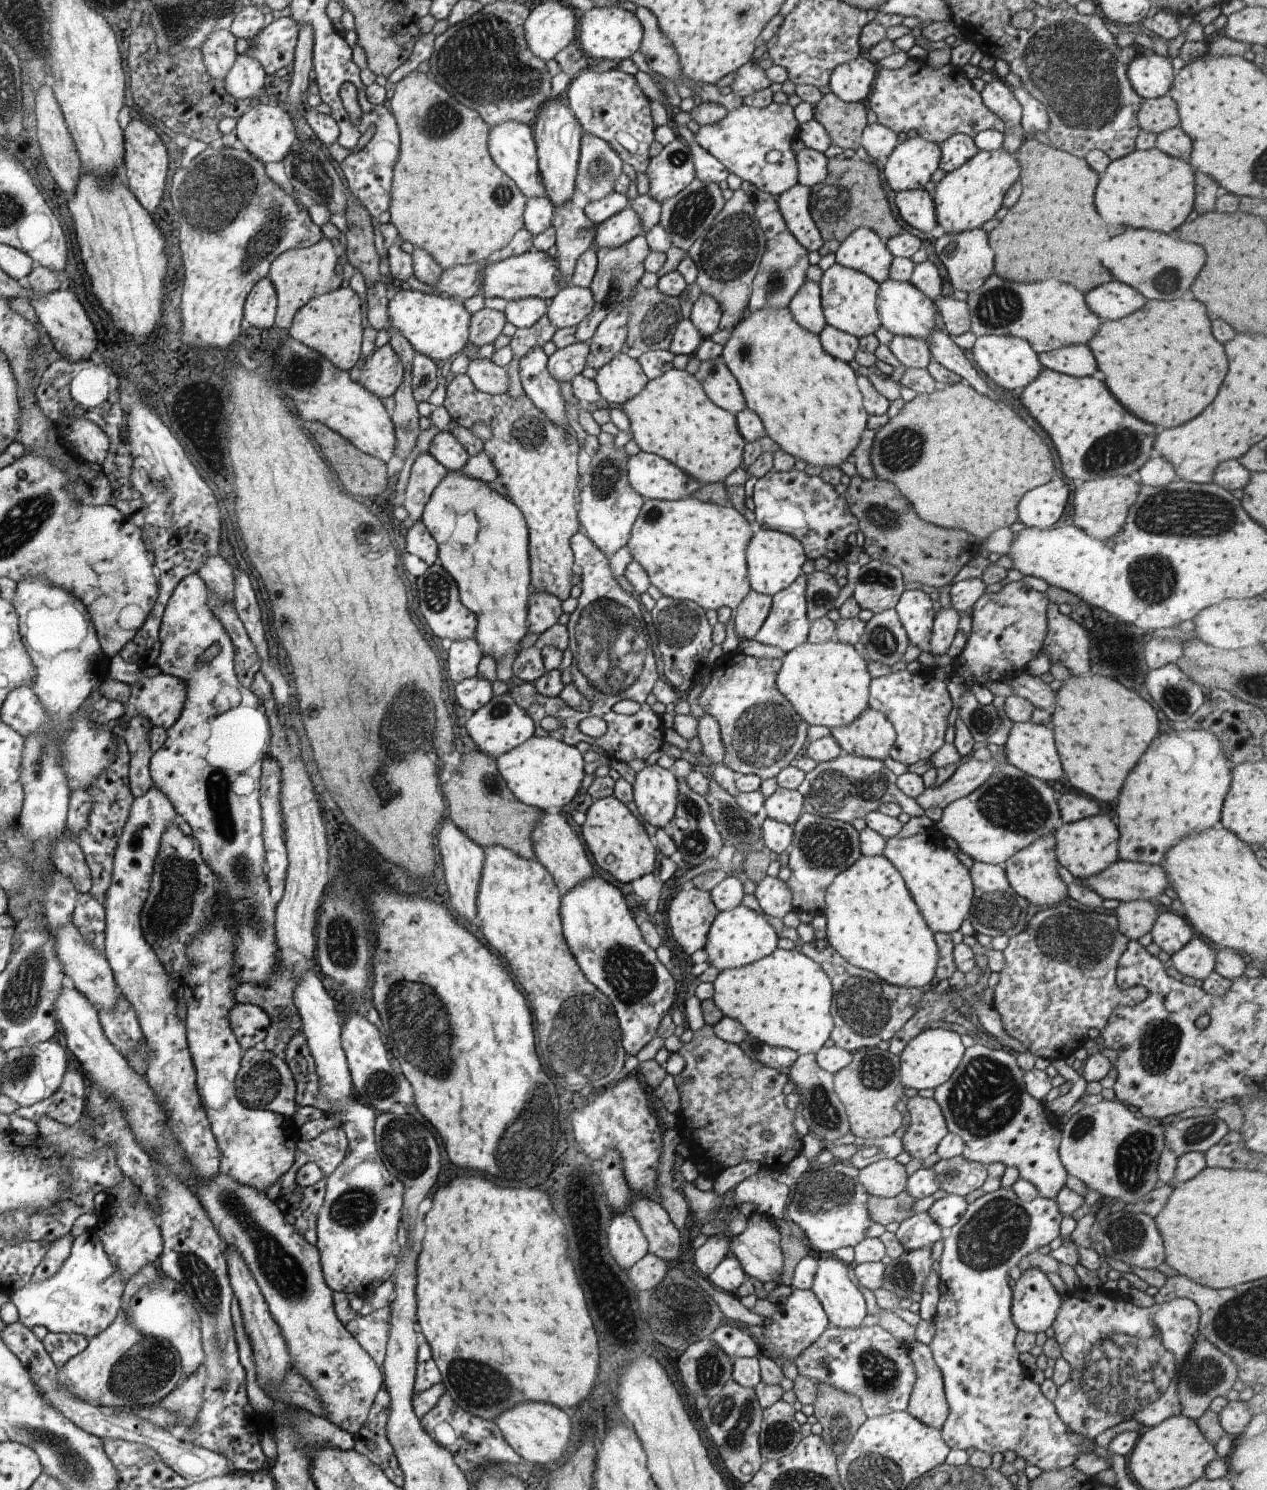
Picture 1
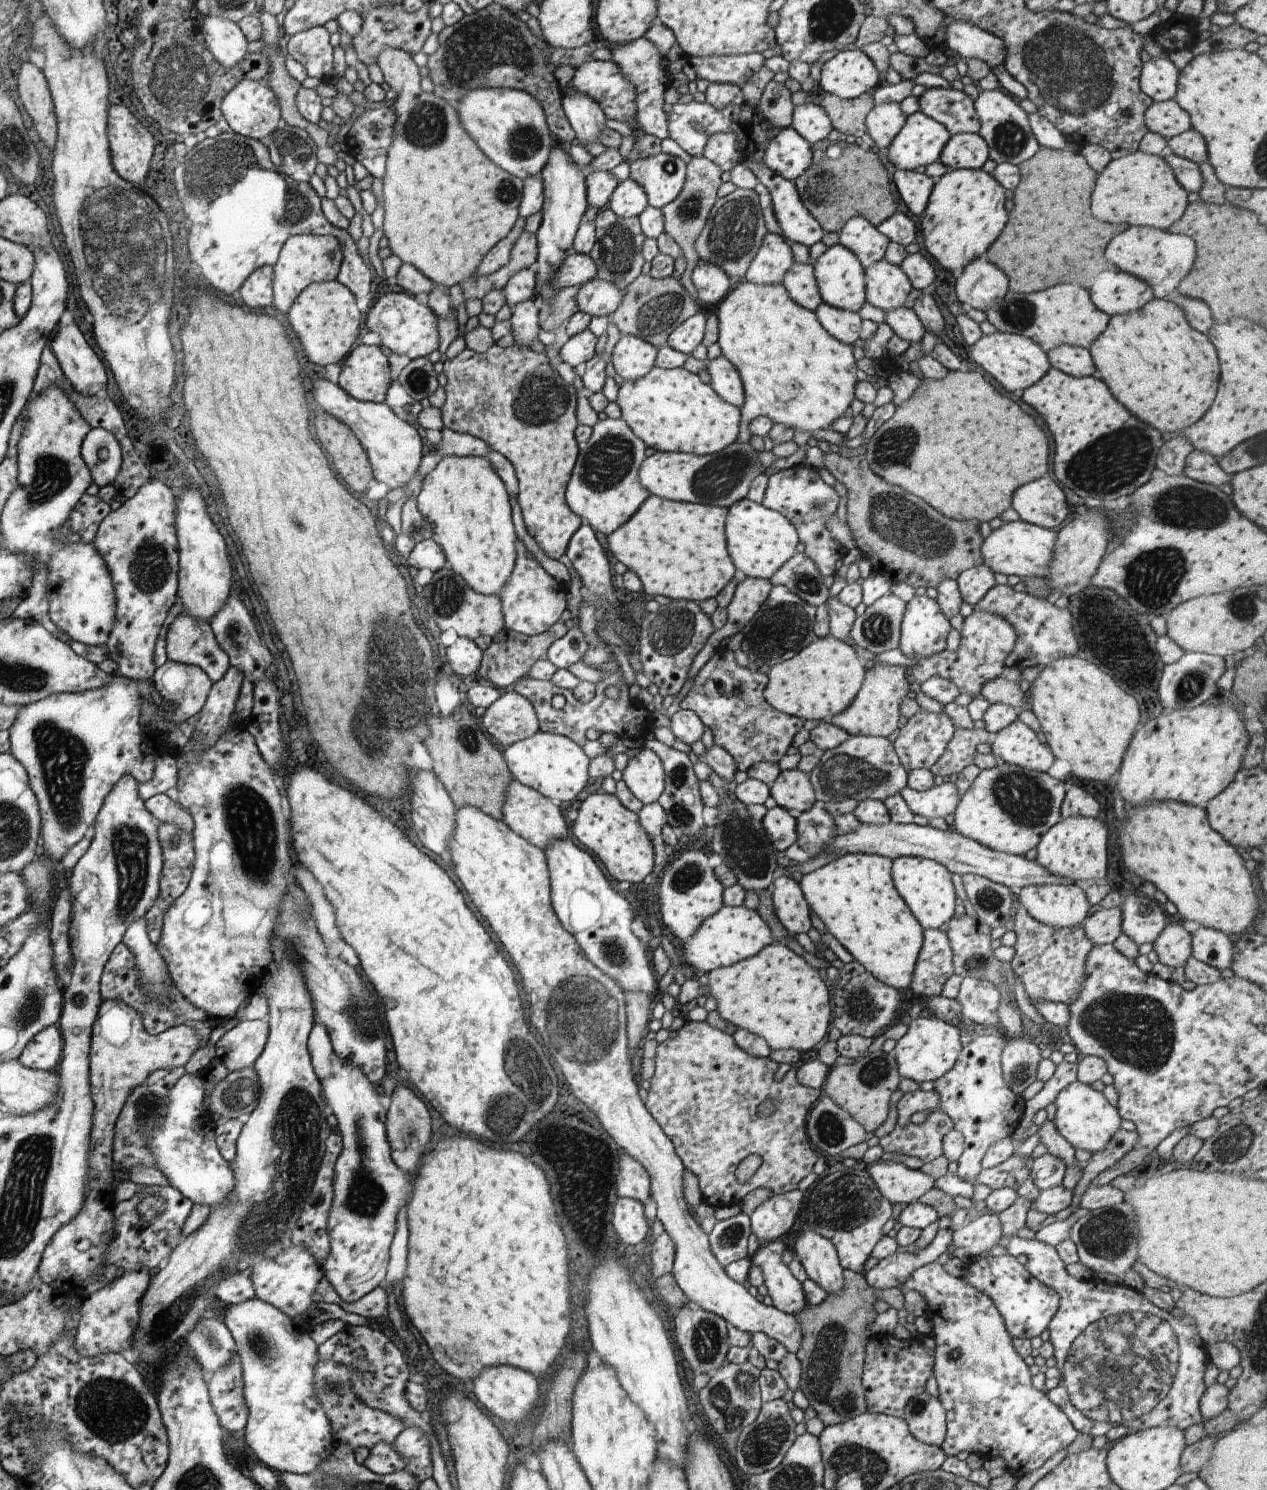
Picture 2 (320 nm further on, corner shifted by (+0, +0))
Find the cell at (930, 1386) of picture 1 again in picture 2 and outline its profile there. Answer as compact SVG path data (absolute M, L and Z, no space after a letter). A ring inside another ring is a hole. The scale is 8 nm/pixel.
M926 1392L914 1396L904 1417L910 1433L920 1442L942 1447L947 1434L946 1410L940 1400Z

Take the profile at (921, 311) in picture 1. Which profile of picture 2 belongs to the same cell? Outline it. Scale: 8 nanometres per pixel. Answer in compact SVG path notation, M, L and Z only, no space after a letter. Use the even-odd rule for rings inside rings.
M885 259L866 269L866 303L884 312L894 308L906 308L906 299L912 289L910 280L901 268Z

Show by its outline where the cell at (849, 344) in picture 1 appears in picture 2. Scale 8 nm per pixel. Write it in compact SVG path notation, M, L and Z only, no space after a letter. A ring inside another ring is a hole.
M822 302L815 314L820 325L834 339L844 344L854 345L861 338L861 318L856 312L840 310Z

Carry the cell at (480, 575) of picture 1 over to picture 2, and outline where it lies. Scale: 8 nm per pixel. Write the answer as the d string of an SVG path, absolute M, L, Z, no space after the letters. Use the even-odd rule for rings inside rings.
M450 456L440 460L438 466L424 478L422 491L417 497L417 508L433 530L431 539L444 550L446 562L450 563L454 572L465 580L470 589L486 596L500 596L516 564L518 534L512 523L511 504L506 486L487 458Z

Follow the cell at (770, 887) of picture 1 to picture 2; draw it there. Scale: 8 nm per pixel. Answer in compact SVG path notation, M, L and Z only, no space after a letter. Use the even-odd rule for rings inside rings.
M790 877L774 882L771 892L772 905L778 920L791 935L807 934L812 928L809 905L801 888Z

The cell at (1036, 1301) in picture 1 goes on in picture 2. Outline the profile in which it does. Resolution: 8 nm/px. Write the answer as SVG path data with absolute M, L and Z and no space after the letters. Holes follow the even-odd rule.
M1010 1254L990 1255L984 1260L970 1262L967 1264L966 1274L961 1278L966 1280L966 1284L974 1286L994 1302L1008 1334L1013 1338L1032 1339L1041 1336L1058 1313L1058 1292L1042 1284L1040 1280L1032 1276L1026 1265L1020 1264L1017 1258Z

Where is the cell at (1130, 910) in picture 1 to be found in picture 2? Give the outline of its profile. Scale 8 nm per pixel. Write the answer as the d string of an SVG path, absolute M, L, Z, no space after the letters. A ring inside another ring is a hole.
M1120 907L1098 910L1083 921L1086 938L1092 945L1113 944L1122 933L1122 910Z

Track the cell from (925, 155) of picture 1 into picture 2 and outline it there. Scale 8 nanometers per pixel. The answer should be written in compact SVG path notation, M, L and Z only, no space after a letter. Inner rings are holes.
M918 111L907 116L904 128L896 134L888 148L888 160L896 170L914 171L939 160L940 154L951 138L948 130Z

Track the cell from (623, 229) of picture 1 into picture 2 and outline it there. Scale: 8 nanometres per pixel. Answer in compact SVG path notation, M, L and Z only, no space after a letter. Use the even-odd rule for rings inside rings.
M630 177L618 184L608 204L612 212L622 218L639 217L646 206L648 202L642 186Z

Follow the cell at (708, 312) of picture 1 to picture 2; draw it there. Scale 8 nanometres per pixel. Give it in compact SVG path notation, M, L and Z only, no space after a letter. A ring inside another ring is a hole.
M700 261L692 272L692 282L698 294L698 303L704 311L728 296L733 285L724 269L714 262Z

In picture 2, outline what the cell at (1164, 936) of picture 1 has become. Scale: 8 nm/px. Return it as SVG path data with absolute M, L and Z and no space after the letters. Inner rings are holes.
M1130 894L1122 899L1122 933L1138 946L1154 944L1162 930L1172 920L1156 900L1146 896Z

